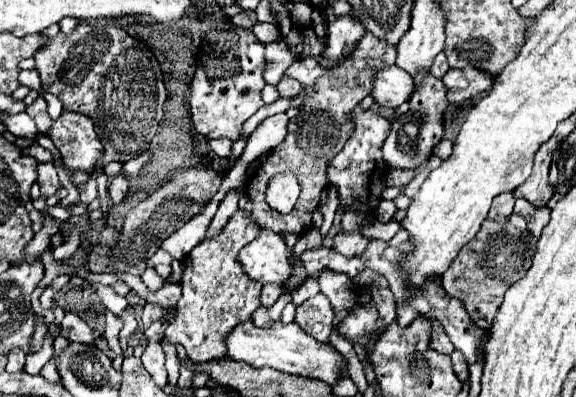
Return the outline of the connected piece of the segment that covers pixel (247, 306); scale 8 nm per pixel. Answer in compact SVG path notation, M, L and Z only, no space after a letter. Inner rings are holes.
M237 210L223 232L217 238L201 242L185 258L185 272L181 278L183 296L177 302L177 314L165 330L165 340L171 344L183 344L187 356L195 364L203 364L215 358L225 358L225 336L245 320L251 320L253 310L259 308L261 284L245 276L237 262L239 250L259 234L255 220Z

